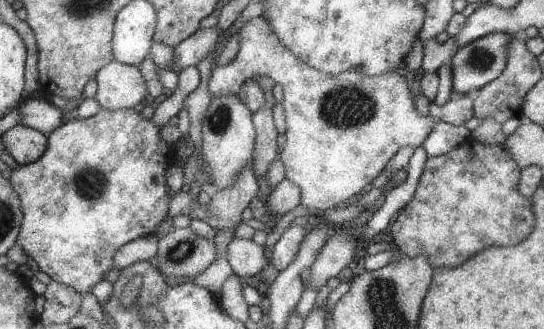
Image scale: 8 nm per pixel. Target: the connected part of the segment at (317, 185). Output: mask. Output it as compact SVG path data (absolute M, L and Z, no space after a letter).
M261 16L249 19L239 29L240 48L235 59L226 66L217 66L212 69L211 78L207 83L211 97L223 97L226 95L237 96L240 93L240 84L253 77L271 77L283 87L283 109L286 121L286 141L278 158L285 167L285 178L291 183L299 185L301 201L299 205L303 209L325 211L325 209L337 208L340 203L351 200L357 193L369 185L375 177L381 174L381 169L387 165L387 161L401 149L401 147L423 146L433 127L441 121L461 127L466 121L473 118L473 100L469 96L454 95L445 105L440 107L430 104L429 113L419 115L415 109L413 93L407 85L407 81L395 71L387 69L385 73L375 77L365 75L359 67L338 74L326 74L315 69L307 62L295 57L283 41L273 33L273 27L269 27L268 21Z

